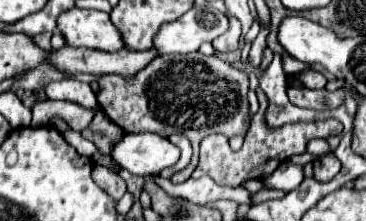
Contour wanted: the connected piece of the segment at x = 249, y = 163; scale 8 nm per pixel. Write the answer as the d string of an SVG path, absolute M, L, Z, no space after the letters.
M258 87L256 95L260 108L256 115L252 115L252 123L250 123L250 131L246 135L246 141L242 145L242 149L238 153L234 153L228 145L228 139L224 139L224 135L208 135L202 139L200 143L200 161L198 167L194 169L192 177L212 177L218 185L226 185L226 187L242 187L246 181L252 179L264 179L268 177L272 171L276 171L276 167L284 161L288 161L292 155L302 155L306 153L306 145L312 139L328 139L328 137L336 137L342 133L342 123L338 119L328 119L328 121L318 121L318 123L290 123L290 125L282 125L278 129L270 129L264 123L264 111L268 105L268 99L264 92Z

